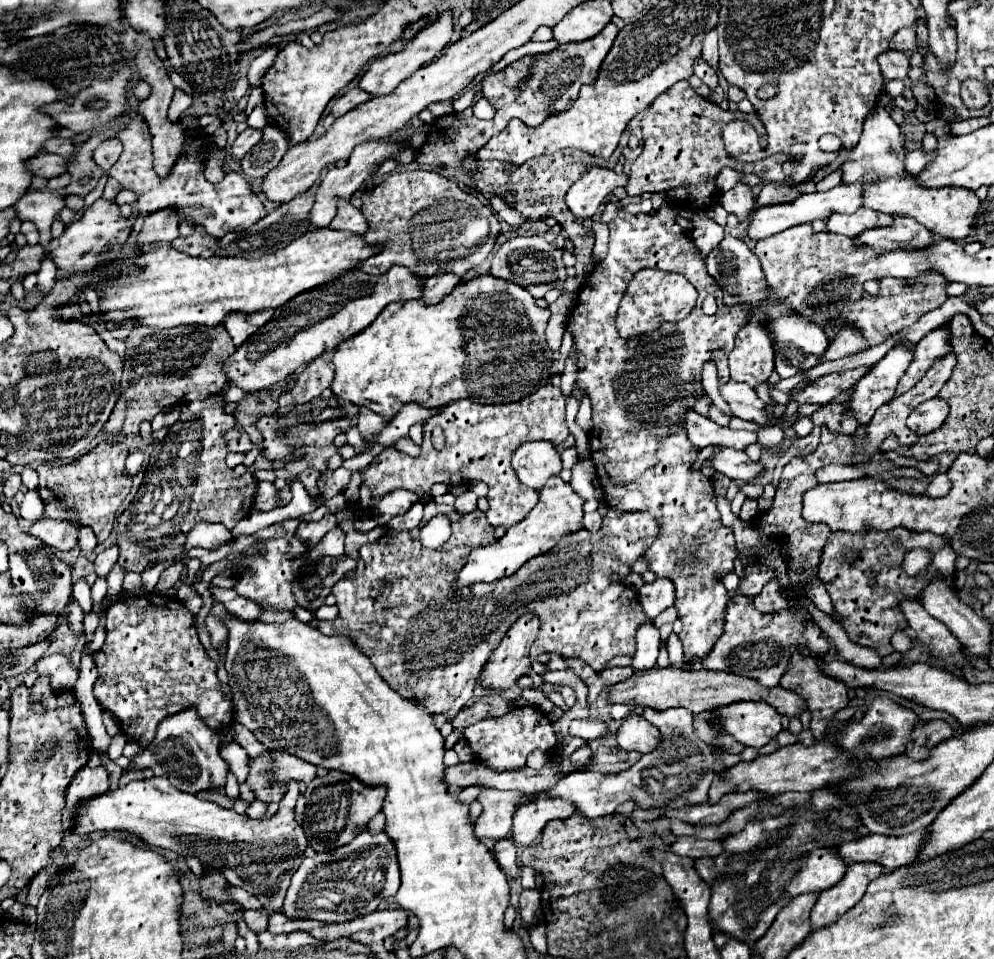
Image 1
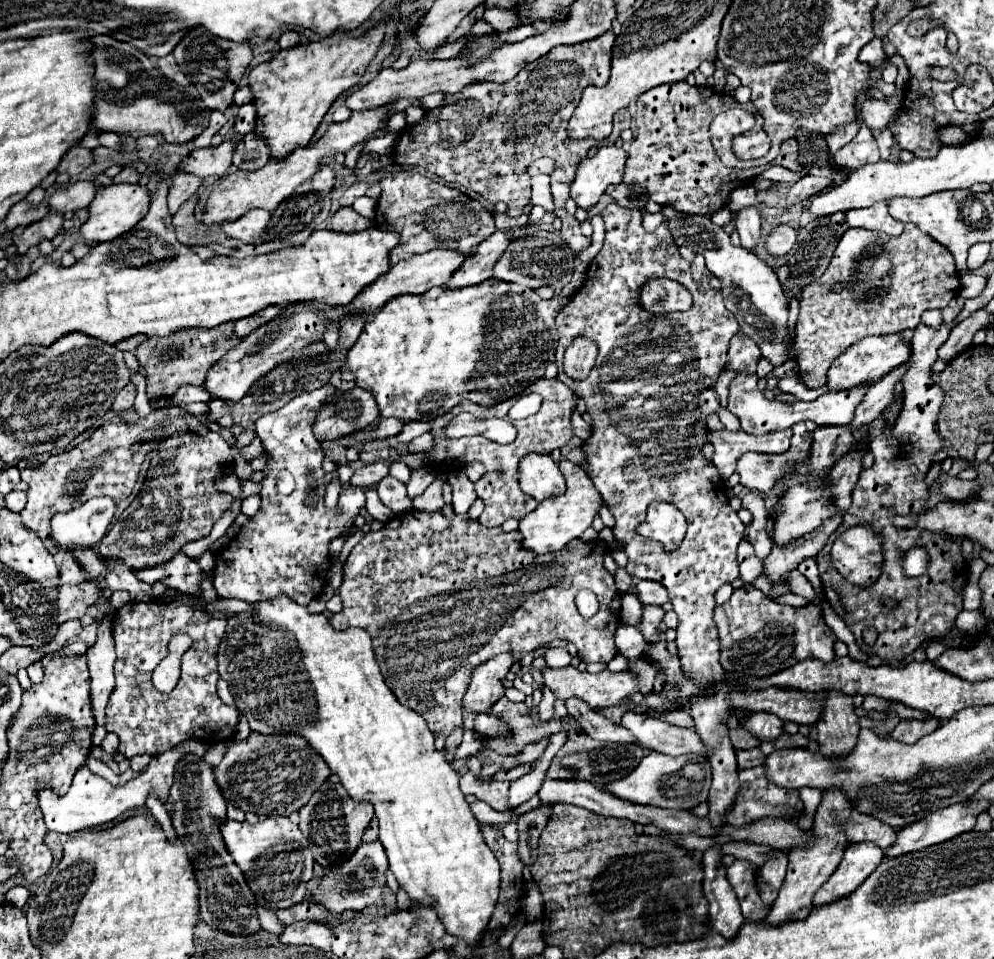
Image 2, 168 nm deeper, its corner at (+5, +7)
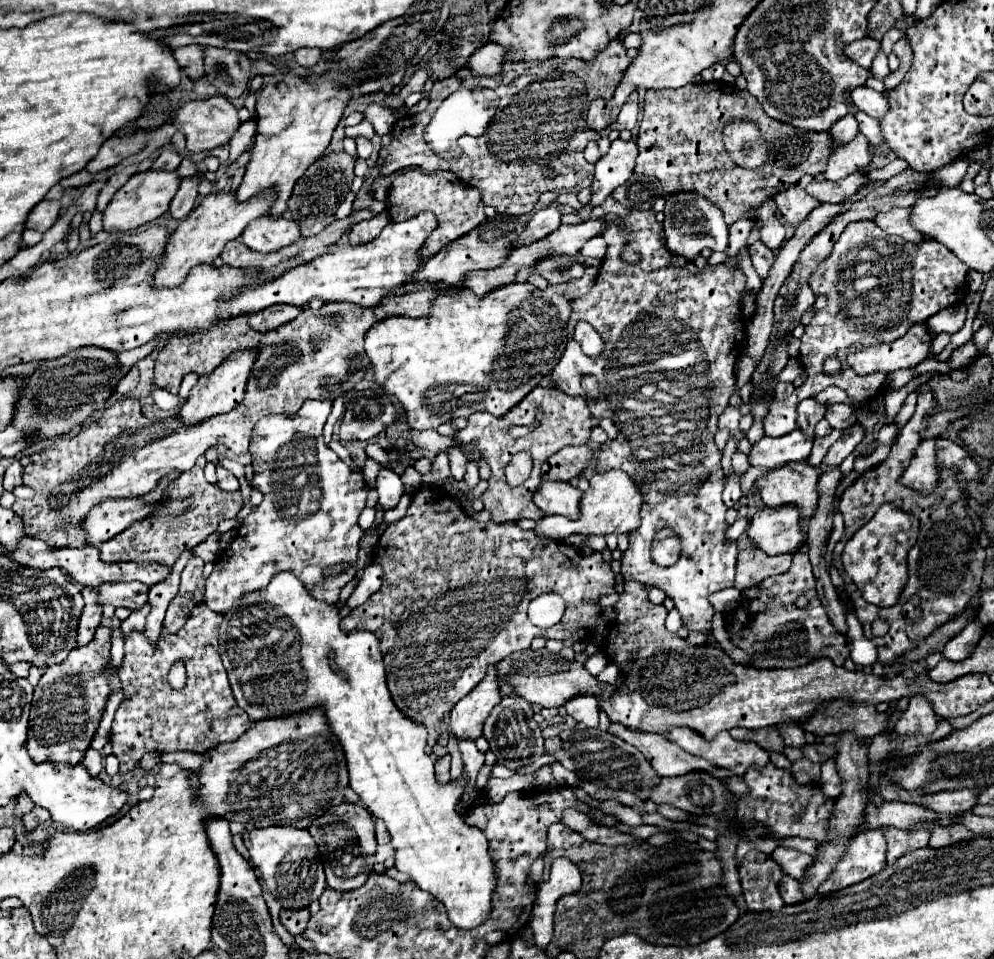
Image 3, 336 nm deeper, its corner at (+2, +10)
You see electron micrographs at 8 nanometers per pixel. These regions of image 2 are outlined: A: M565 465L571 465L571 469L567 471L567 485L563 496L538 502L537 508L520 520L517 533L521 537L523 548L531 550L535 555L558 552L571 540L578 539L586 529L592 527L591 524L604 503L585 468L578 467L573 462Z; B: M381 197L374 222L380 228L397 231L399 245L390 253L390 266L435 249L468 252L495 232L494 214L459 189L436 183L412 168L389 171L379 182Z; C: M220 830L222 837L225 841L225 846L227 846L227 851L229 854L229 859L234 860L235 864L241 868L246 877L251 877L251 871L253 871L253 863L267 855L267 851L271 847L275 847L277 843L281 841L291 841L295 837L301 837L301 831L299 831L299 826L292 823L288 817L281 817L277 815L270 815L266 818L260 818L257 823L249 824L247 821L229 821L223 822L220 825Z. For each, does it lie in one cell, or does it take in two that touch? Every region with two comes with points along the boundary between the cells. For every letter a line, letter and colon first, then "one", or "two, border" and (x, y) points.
A: one
B: one
C: one

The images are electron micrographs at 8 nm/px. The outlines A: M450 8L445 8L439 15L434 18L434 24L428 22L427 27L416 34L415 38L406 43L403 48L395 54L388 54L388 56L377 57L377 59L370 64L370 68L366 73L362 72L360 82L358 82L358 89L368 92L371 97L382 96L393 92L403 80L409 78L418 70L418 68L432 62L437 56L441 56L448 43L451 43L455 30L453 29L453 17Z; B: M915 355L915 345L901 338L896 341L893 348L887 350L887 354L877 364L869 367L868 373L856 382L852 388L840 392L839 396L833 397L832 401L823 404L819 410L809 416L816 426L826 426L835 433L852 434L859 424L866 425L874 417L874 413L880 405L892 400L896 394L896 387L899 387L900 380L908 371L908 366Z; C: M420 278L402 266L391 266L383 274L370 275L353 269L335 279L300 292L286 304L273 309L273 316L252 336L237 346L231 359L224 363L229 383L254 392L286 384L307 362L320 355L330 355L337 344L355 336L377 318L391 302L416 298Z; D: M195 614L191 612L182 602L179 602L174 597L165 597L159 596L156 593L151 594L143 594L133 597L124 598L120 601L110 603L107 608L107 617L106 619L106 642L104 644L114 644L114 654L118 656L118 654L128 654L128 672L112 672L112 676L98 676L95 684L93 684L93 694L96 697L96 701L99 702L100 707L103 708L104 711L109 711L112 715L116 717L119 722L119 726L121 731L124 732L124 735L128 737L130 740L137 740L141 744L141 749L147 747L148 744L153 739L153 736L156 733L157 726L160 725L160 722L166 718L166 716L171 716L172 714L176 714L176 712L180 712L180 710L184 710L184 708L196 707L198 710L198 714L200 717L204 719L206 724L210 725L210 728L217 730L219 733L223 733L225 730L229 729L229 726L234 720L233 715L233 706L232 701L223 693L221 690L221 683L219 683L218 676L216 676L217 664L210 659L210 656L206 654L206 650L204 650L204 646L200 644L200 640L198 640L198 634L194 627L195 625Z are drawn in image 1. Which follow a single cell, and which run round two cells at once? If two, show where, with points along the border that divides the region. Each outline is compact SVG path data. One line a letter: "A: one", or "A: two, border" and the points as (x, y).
A: one
B: two, border (854, 386), (849, 406), (859, 423)
C: one
D: one

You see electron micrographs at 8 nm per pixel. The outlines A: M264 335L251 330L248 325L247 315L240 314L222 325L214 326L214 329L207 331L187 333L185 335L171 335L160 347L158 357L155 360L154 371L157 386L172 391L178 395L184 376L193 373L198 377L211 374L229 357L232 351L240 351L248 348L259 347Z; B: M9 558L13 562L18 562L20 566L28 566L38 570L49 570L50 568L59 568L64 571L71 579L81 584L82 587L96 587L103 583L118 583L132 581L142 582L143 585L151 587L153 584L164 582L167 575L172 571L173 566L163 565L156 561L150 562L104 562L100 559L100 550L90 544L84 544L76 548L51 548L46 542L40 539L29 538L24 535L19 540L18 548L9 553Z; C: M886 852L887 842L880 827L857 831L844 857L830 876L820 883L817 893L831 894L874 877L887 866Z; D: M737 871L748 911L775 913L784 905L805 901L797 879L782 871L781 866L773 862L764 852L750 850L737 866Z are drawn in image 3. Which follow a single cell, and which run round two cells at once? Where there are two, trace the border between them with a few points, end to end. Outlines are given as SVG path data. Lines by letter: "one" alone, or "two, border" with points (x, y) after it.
A: one
B: one
C: one
D: two, border (784, 872), (777, 883), (777, 891), (785, 904)

